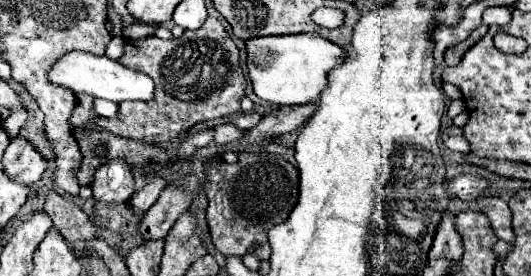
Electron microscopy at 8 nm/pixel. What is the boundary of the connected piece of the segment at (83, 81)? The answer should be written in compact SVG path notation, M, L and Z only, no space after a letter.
M79 50L65 54L51 66L49 82L67 88L73 94L89 94L93 98L105 98L105 100L111 100L117 104L123 100L151 100L153 86L155 86L147 74L125 68L107 56L95 56L95 54L79 52Z

